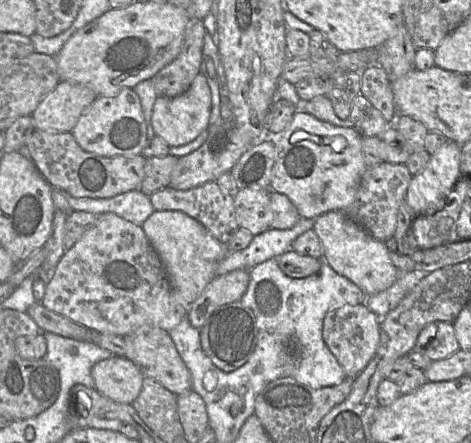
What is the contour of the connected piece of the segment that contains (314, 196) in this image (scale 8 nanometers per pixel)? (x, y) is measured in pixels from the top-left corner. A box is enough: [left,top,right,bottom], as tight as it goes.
[268,112,368,219]

